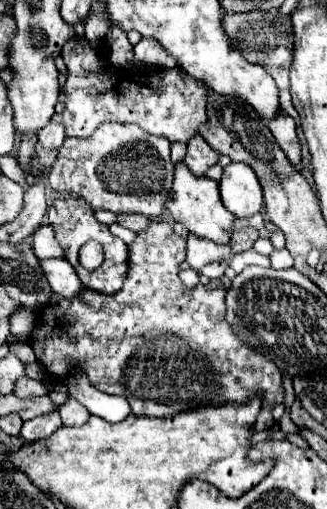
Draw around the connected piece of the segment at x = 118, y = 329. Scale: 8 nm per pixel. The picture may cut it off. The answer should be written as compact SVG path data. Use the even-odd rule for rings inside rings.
M158 219L158 221L152 221L148 231L146 233L140 233L138 239L130 245L130 271L126 275L126 283L122 285L122 289L112 297L112 295L98 295L96 291L90 291L90 295L86 295L86 299L74 299L74 301L66 301L66 299L58 299L54 297L50 307L46 307L40 315L40 327L32 331L30 339L32 339L32 347L38 355L38 359L46 365L46 369L54 375L60 375L54 365L56 365L56 353L60 357L66 359L66 363L72 367L80 367L88 373L92 385L96 389L100 389L102 393L110 393L110 395L122 395L128 399L130 407L132 407L132 413L136 417L172 417L176 413L182 413L182 411L192 411L192 409L198 409L198 407L222 407L226 403L248 403L254 395L260 395L262 397L262 409L258 413L258 419L254 423L254 431L264 431L264 429L270 429L276 421L272 417L272 409L276 405L280 405L284 401L284 387L282 387L282 373L278 371L278 367L274 367L274 363L270 363L264 355L258 355L256 351L248 349L246 345L242 345L238 341L238 337L234 335L232 327L226 323L224 319L224 313L226 313L226 305L224 305L224 295L226 295L226 287L220 279L212 279L210 283L206 285L194 285L194 287L186 287L178 273L180 273L180 263L186 259L186 241L182 237L178 237L172 229L170 223Z

